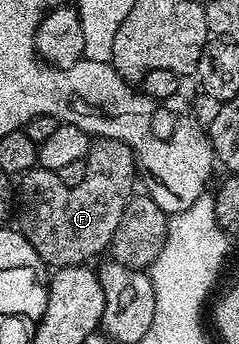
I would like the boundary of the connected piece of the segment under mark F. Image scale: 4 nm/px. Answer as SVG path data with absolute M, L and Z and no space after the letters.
M112 136L96 139L87 149L85 178L78 186L65 187L50 168L33 167L17 180L18 231L52 269L87 264L111 247L111 239L125 214L135 188L137 163L134 150Z

